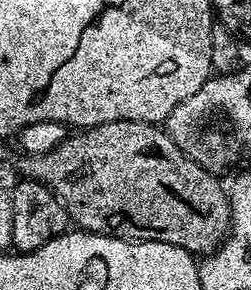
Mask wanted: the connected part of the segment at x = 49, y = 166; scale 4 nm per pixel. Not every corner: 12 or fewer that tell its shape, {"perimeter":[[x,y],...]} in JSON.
{"perimeter":[[148,121],[19,156],[79,230],[209,255],[230,199]]}

